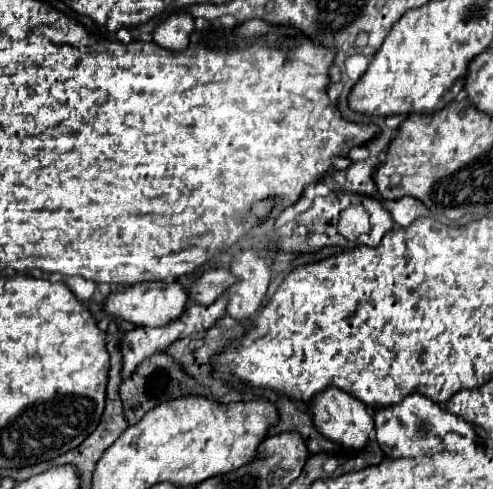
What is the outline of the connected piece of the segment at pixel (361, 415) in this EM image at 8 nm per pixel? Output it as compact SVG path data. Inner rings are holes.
M328 387L322 393L314 395L314 399L306 405L308 411L312 413L312 421L314 427L330 441L336 441L338 445L346 447L346 449L362 449L368 443L370 431L374 429L374 421L372 415L368 413L366 405L350 395L346 395L344 391L336 389L336 387Z

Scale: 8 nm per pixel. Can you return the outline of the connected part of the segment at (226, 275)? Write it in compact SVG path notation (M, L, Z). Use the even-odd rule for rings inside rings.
M210 269L206 271L194 287L190 287L190 299L202 305L214 303L222 293L226 293L234 283L238 283L238 277L230 273L230 269Z

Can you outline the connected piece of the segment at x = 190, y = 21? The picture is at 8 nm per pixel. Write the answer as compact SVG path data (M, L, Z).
M172 13L154 29L152 37L156 45L178 51L186 47L192 29L194 29L194 17L190 13Z

